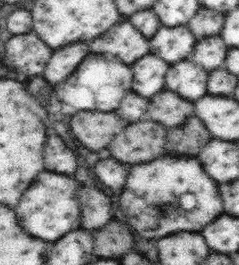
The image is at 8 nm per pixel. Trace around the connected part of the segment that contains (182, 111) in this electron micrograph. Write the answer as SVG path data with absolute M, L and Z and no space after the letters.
M165 90L165 92L155 94L155 98L149 100L147 118L153 122L161 122L165 128L181 126L191 116L195 116L193 104L179 98L175 92Z

